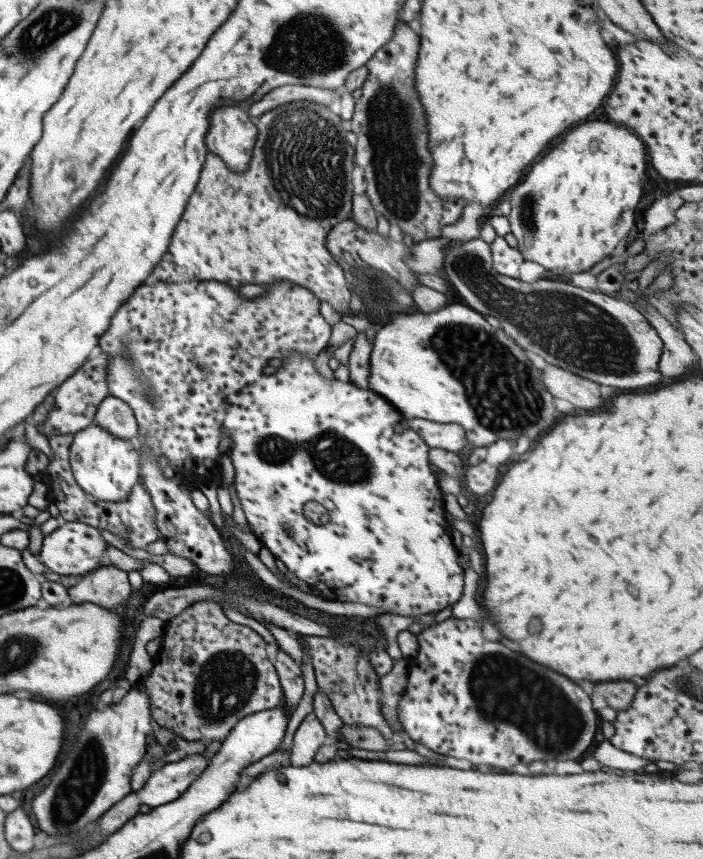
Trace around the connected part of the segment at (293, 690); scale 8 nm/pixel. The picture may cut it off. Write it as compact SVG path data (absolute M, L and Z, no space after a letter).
M280 649L270 657L282 691L283 708L287 711L287 716L291 716L303 694L303 674L299 664Z

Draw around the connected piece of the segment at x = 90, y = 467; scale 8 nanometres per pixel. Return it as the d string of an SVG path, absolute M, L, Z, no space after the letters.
M95 423L72 435L68 450L71 476L87 494L97 501L124 499L139 478L139 452L136 442L117 438Z

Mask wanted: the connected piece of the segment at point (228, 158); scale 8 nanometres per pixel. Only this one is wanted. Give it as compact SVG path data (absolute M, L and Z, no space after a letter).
M231 105L215 107L208 114L209 124L204 134L206 150L216 154L231 172L245 172L252 155L257 129L249 117L245 109Z

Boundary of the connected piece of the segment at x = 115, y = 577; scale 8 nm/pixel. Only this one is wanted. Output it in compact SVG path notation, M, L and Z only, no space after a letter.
M99 565L69 583L66 591L72 604L92 602L103 608L117 608L124 605L132 592L126 572L114 565Z

